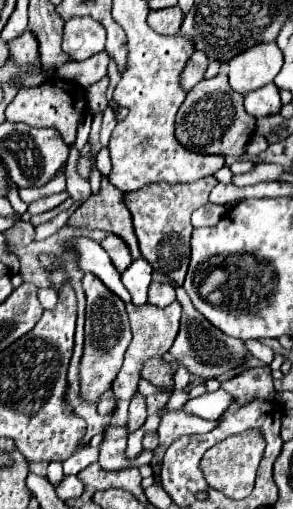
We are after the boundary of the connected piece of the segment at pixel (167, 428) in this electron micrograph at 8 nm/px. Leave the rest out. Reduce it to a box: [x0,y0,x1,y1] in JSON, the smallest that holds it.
[152,411,220,477]

